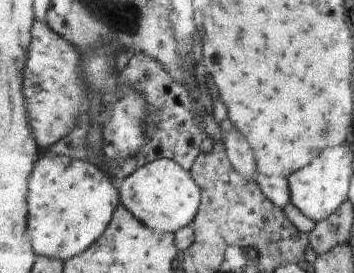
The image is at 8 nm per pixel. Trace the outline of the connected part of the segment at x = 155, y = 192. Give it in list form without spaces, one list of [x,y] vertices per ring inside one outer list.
[[[157,159],[137,168],[121,182],[121,204],[149,229],[175,234],[188,227],[200,209],[200,186],[176,161]]]

